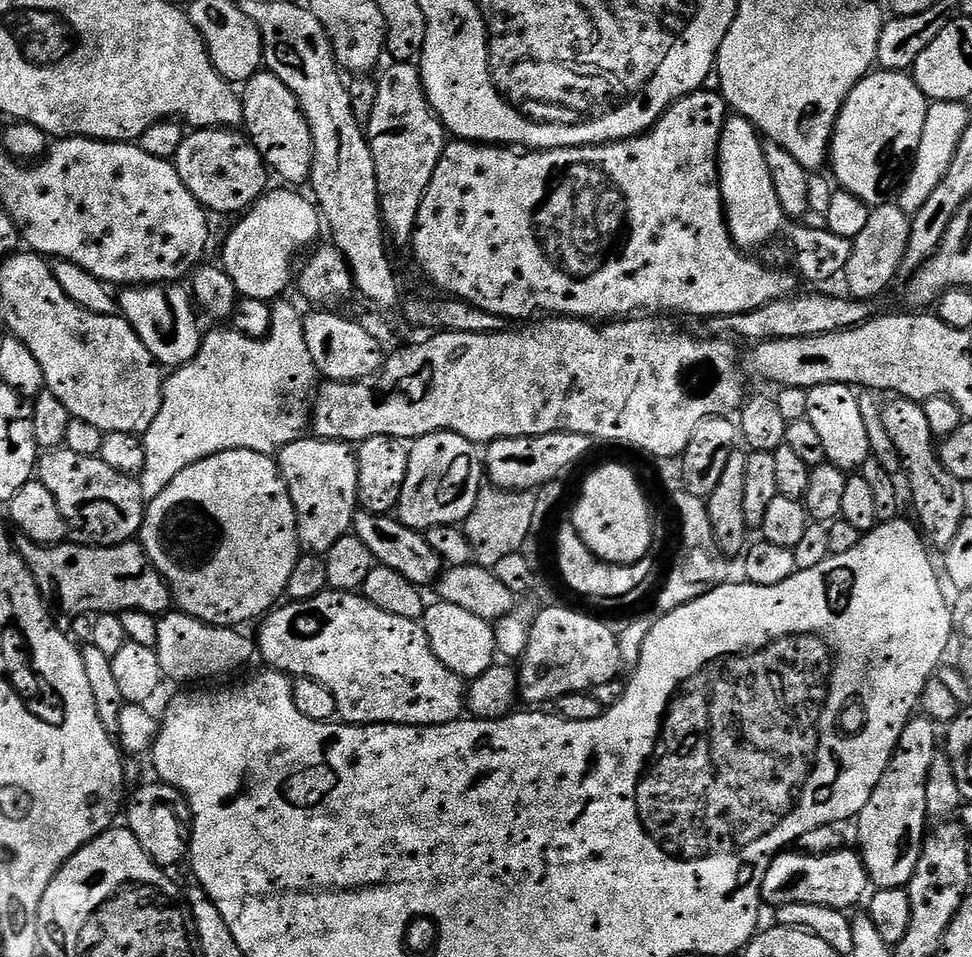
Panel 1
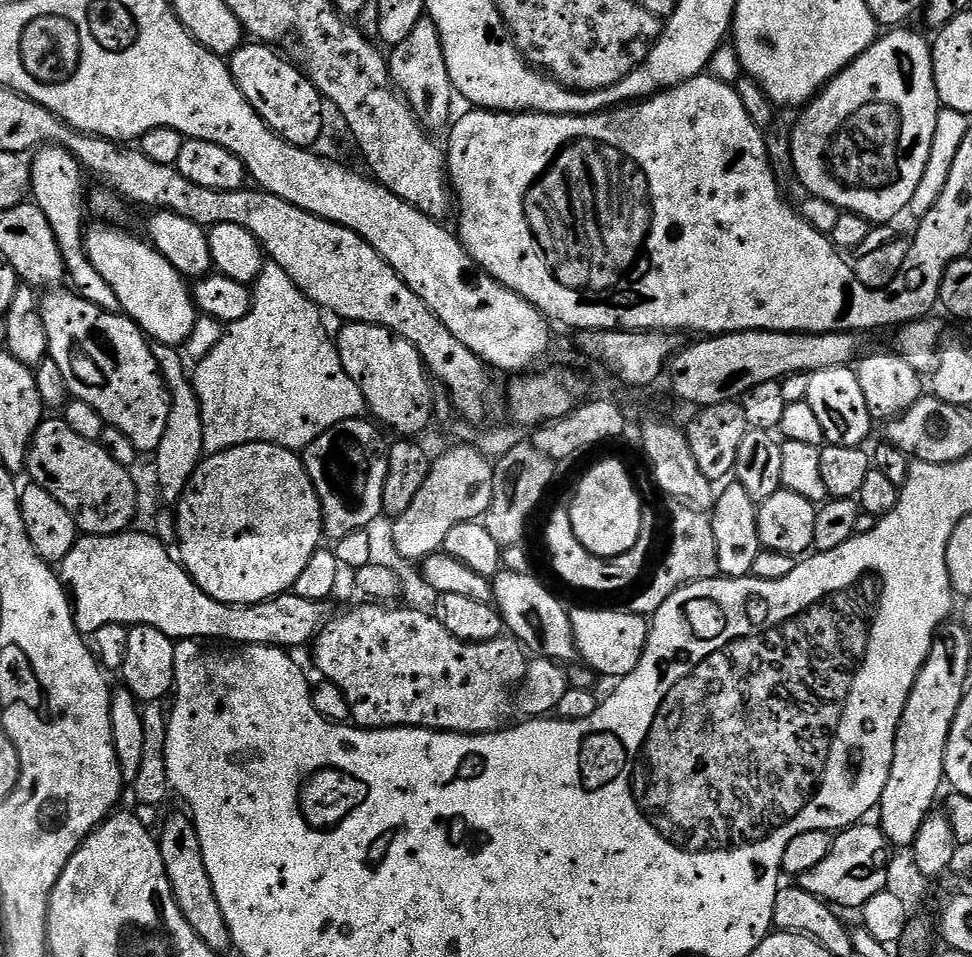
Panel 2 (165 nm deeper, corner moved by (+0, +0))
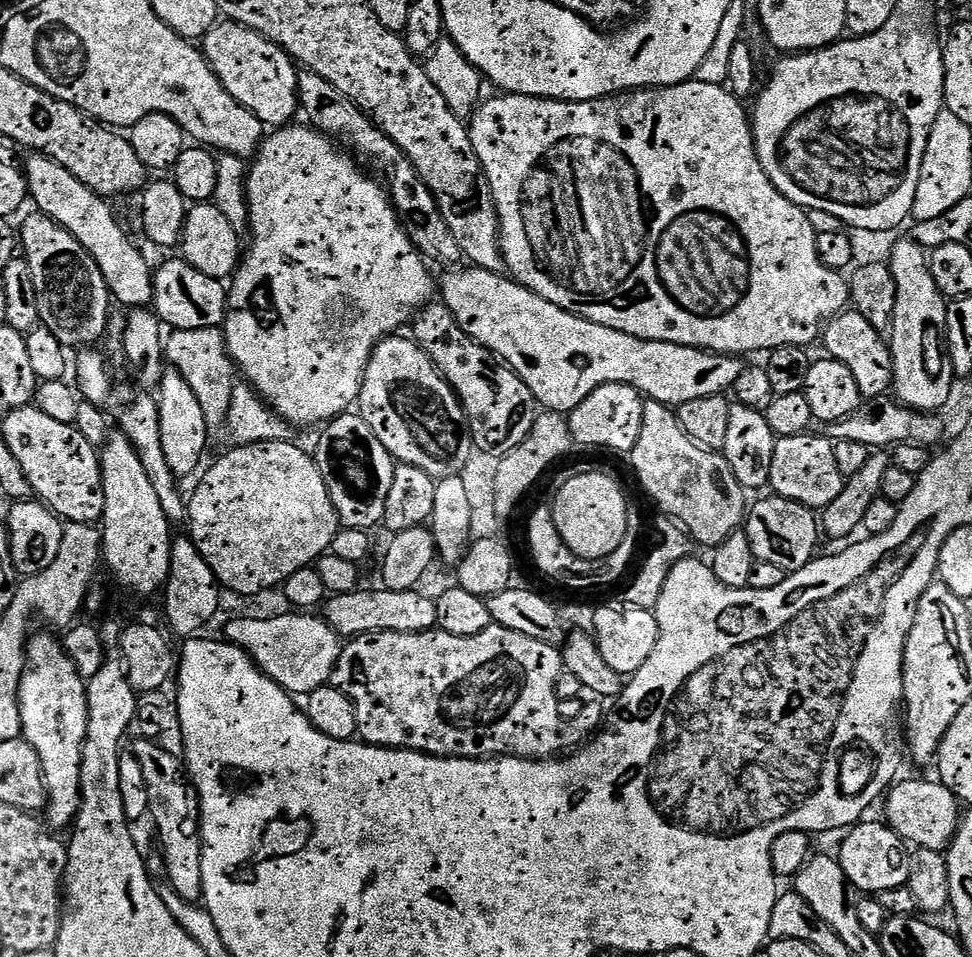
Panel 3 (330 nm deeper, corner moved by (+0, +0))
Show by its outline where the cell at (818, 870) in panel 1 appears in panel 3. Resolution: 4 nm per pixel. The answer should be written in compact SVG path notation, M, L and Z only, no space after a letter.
M861 822L851 829L848 839L838 857L845 878L853 889L860 894L875 894L882 890L894 890L907 885L912 877L913 857L908 856L909 845L887 823L868 824Z

